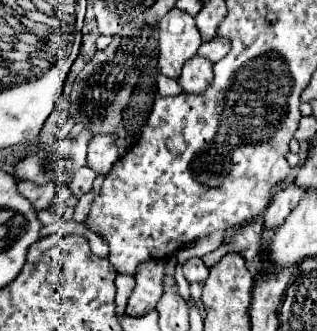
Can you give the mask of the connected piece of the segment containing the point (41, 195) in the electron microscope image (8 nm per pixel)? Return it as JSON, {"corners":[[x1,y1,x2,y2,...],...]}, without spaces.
{"corners":[[20,181,18,183,18,193,24,195,36,211,42,211,42,209,48,209,54,201,54,195,56,195,56,183,48,183,48,185,34,185,34,183,28,183,28,181]]}

